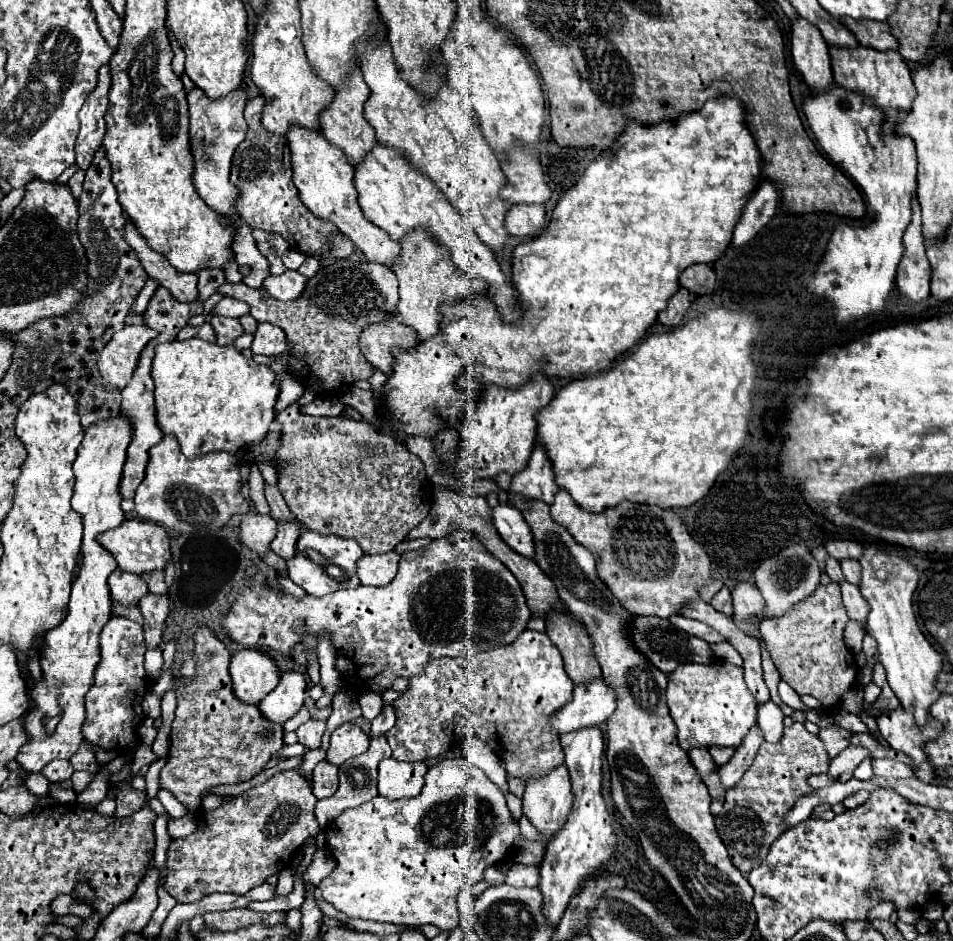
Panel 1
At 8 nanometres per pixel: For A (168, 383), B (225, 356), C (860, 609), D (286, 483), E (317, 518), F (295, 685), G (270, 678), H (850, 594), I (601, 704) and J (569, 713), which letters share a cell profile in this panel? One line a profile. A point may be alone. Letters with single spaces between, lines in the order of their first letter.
A B
C H
D E
F
G
I J

